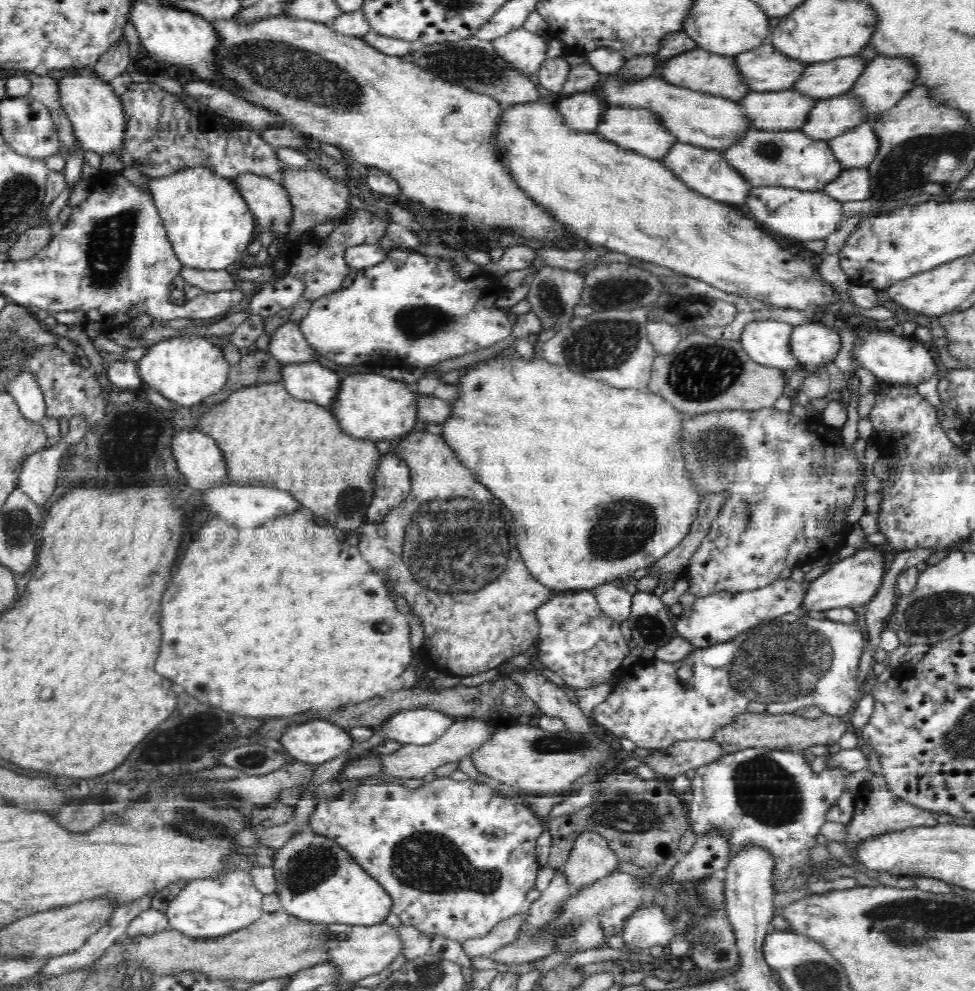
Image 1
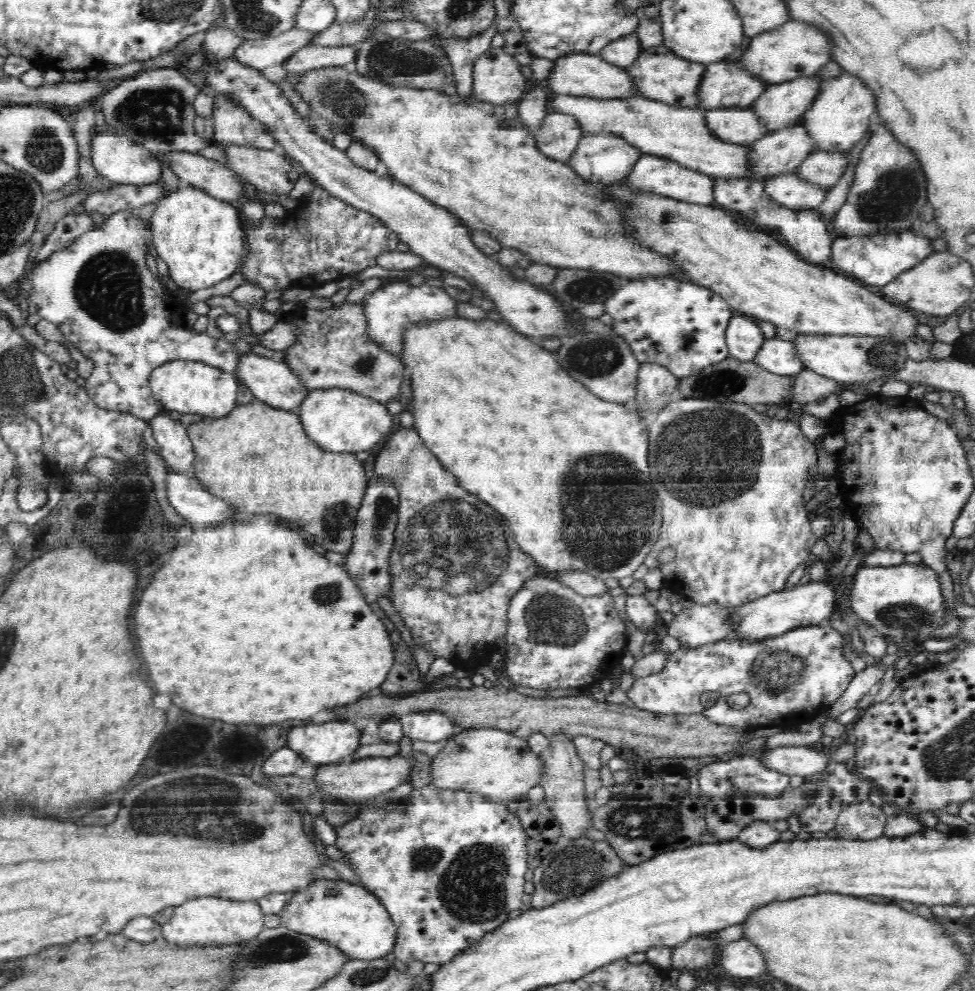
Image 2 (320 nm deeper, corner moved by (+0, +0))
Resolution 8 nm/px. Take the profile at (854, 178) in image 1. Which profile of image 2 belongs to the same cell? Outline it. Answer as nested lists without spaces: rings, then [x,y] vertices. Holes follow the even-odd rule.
[[[797,172],[772,176],[770,180],[765,181],[765,185],[766,190],[773,195],[773,198],[781,202],[782,206],[794,209],[818,208],[826,200],[831,189],[829,186],[820,186],[810,182]]]

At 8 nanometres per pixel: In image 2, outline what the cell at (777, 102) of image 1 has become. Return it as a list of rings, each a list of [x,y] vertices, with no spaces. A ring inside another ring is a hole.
[[[753,105],[714,107],[705,113],[713,133],[726,142],[753,143],[770,132],[767,122]]]

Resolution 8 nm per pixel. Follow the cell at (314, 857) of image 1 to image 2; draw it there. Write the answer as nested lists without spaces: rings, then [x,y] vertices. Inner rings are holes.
[[[310,878],[306,886],[290,893],[290,898],[279,913],[282,925],[298,933],[308,934],[338,944],[349,951],[354,959],[373,960],[386,956],[393,950],[396,925],[382,900],[366,887],[352,882]]]

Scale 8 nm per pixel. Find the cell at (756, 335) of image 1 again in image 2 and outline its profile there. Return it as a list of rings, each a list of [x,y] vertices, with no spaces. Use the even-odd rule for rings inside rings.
[[[735,316],[728,325],[725,339],[729,356],[748,362],[754,361],[765,344],[766,336],[756,319],[748,316]]]

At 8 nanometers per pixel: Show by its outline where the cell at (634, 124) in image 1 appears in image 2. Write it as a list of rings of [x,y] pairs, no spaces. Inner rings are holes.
[[[590,130],[590,132],[585,132],[568,163],[586,182],[608,183],[627,177],[643,154],[640,146],[634,146],[617,131]]]

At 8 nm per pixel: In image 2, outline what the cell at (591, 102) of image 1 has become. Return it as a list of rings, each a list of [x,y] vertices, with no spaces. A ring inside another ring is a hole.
[[[553,111],[548,113],[536,130],[538,148],[559,162],[568,162],[585,135],[577,116]]]

